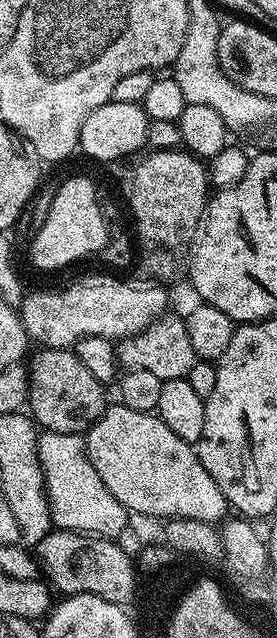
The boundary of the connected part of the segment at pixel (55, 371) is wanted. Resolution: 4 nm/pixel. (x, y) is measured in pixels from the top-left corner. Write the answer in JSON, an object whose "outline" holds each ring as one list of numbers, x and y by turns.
{"outline":[[42,348,27,369,27,405,33,421,55,433,84,434,109,405,106,386,84,367,70,348]]}

